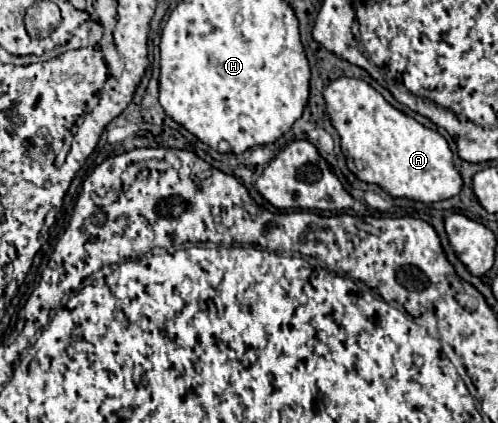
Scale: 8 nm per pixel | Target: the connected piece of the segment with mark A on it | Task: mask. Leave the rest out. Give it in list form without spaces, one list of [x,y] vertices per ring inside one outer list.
[[[339,77],[329,87],[325,87],[323,99],[325,99],[327,113],[331,117],[331,123],[341,137],[341,151],[347,157],[347,167],[359,181],[379,185],[391,197],[405,197],[413,201],[423,201],[423,203],[449,199],[461,191],[463,181],[459,171],[453,165],[453,159],[451,159],[453,153],[449,151],[445,137],[433,129],[423,127],[419,121],[407,117],[399,109],[391,107],[383,99],[383,95],[375,91],[371,85],[367,85],[365,81]]]

